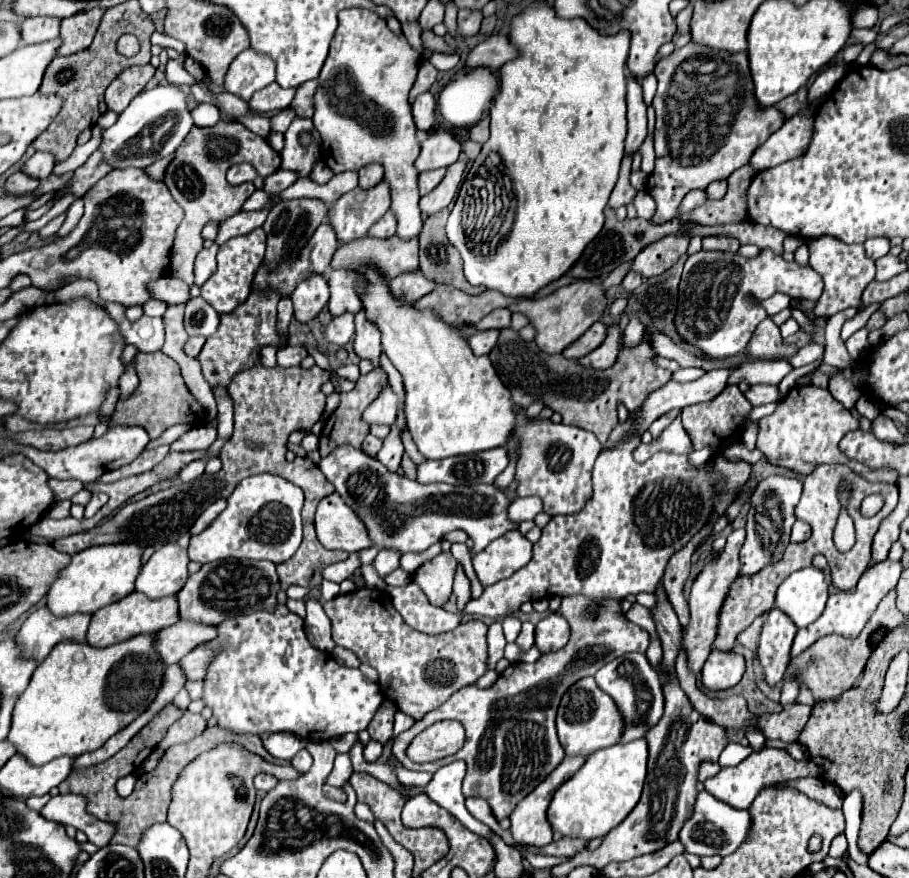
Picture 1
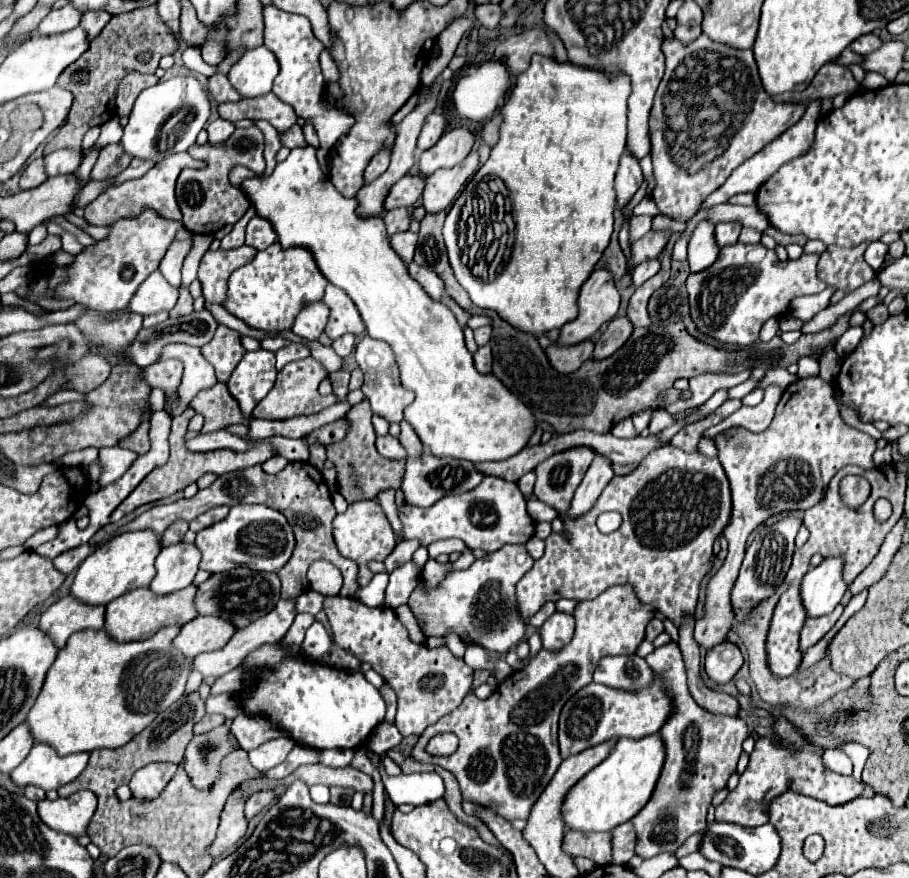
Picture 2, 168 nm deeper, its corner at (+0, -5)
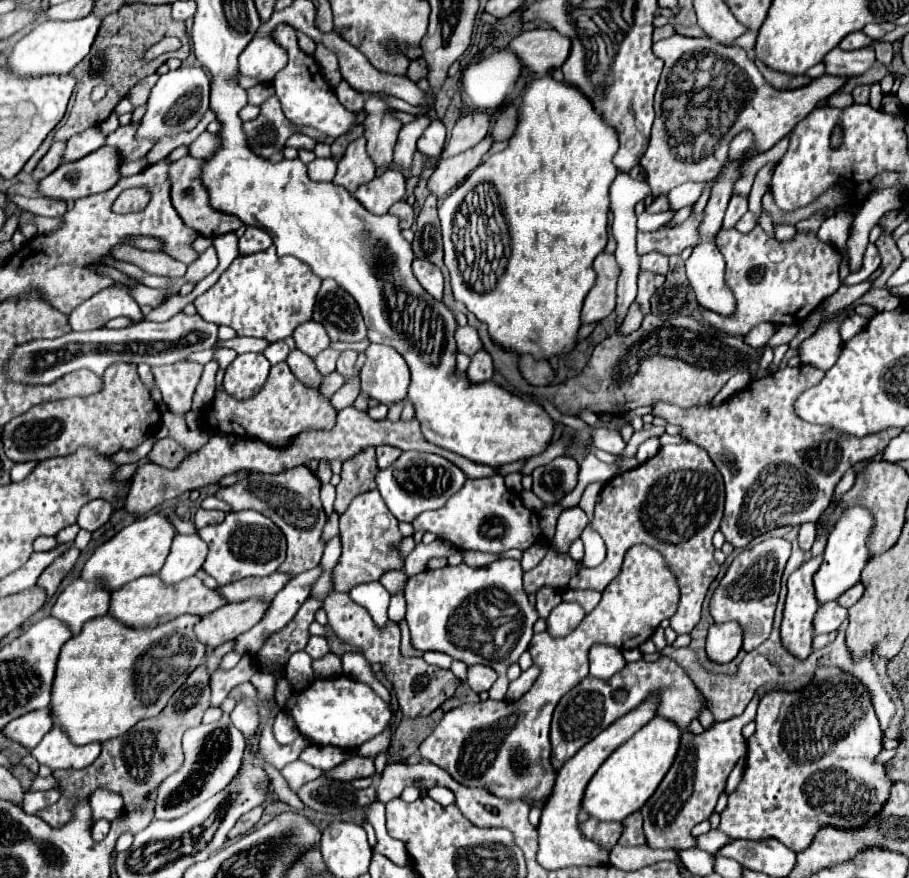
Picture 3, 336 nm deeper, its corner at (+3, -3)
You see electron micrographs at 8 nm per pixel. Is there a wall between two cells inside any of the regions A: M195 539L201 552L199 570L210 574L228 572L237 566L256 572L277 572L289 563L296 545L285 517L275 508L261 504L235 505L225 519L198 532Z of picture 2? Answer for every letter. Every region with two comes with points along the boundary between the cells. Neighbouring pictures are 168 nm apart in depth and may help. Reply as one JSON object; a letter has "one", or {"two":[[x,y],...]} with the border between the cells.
{"A":"one"}

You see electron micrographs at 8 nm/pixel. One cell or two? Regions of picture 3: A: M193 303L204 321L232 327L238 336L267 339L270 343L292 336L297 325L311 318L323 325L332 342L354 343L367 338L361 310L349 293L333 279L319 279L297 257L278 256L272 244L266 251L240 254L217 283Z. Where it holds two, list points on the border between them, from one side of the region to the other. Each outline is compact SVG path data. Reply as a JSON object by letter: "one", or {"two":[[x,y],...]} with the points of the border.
{"A":{"two":[[322,280],[316,293],[312,317]]}}

